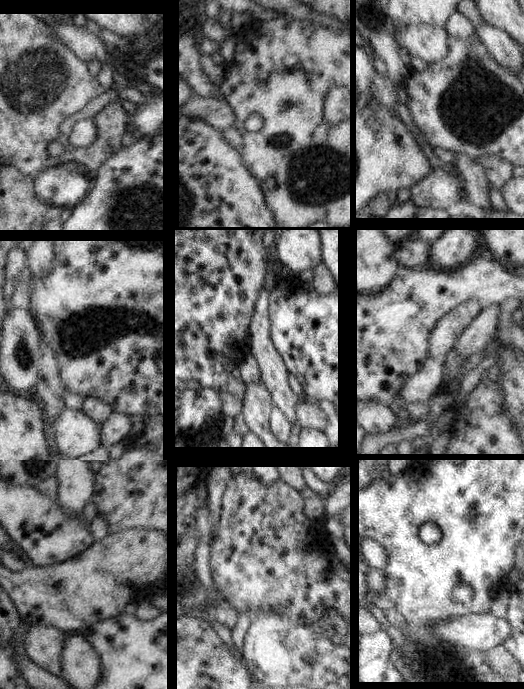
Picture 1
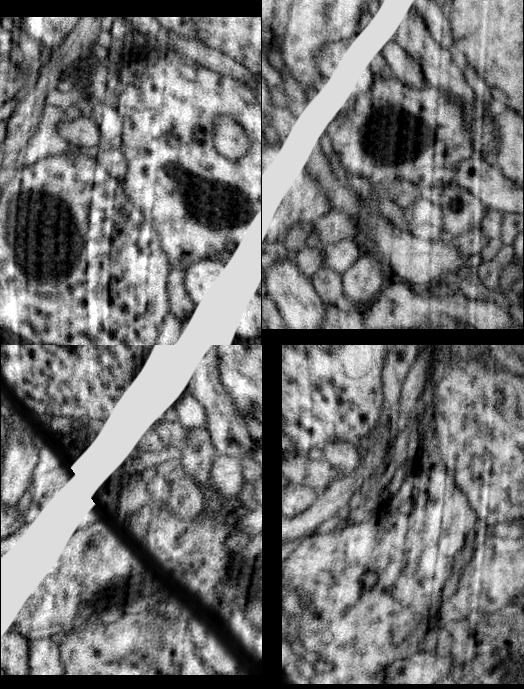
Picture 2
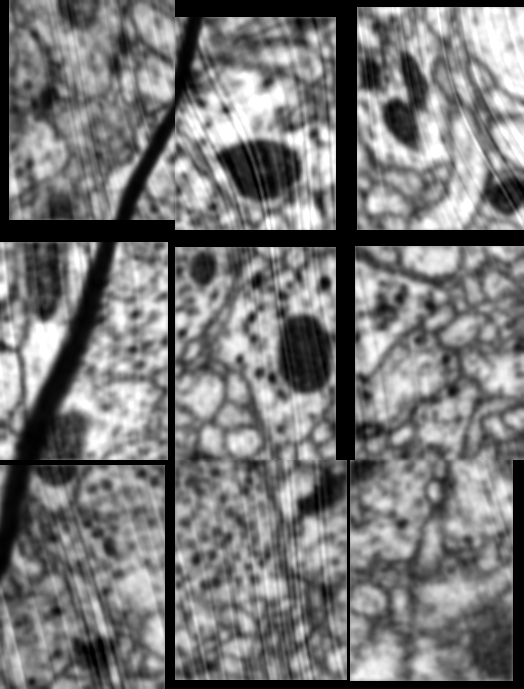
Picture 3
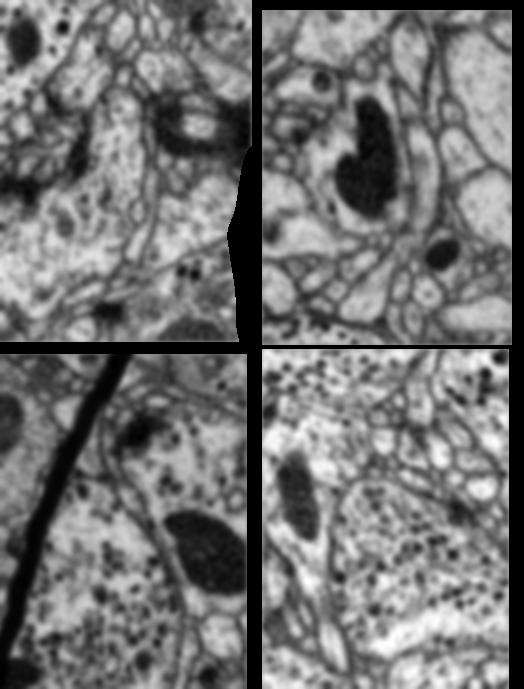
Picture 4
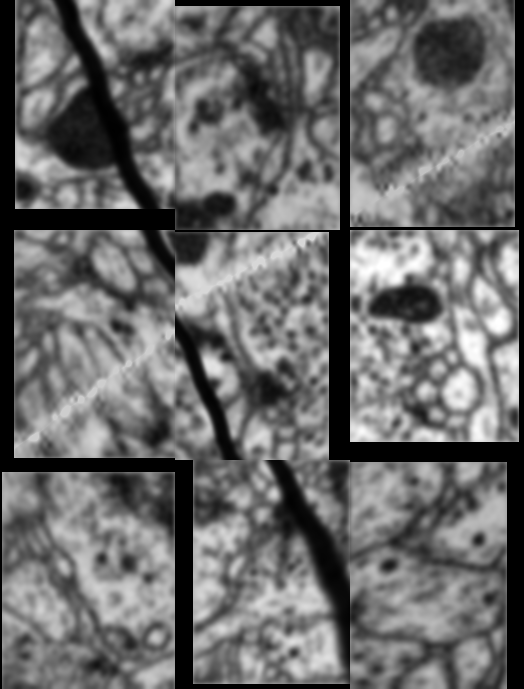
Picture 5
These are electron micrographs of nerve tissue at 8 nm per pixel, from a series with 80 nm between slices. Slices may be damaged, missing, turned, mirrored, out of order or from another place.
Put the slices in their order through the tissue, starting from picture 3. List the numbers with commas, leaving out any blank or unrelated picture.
3, 4, 5, 1, 2

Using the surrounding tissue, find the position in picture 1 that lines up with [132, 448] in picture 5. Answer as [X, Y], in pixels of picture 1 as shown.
[455, 412]

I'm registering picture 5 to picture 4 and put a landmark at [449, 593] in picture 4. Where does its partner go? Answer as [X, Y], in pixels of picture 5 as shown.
[304, 572]

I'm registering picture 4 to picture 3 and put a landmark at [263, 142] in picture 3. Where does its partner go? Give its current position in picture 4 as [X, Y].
[211, 520]

